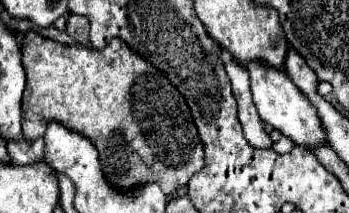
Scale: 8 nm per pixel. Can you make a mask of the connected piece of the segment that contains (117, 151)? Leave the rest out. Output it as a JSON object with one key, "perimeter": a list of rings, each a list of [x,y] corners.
{"perimeter":[[[27,33],[23,39],[23,69],[27,77],[23,93],[23,137],[33,141],[43,137],[49,121],[61,121],[65,127],[83,133],[99,151],[101,167],[109,183],[117,189],[131,189],[139,183],[155,181],[167,195],[173,195],[187,185],[189,177],[203,167],[203,145],[197,137],[193,115],[187,101],[177,87],[149,65],[143,57],[135,55],[121,39],[113,39],[105,49],[93,49],[83,45],[63,45],[53,39],[45,39],[37,33]]]}

